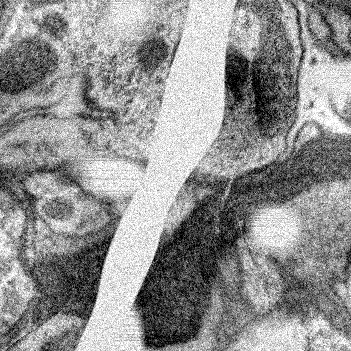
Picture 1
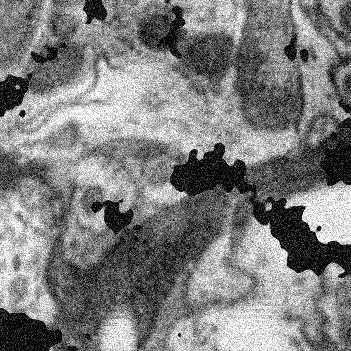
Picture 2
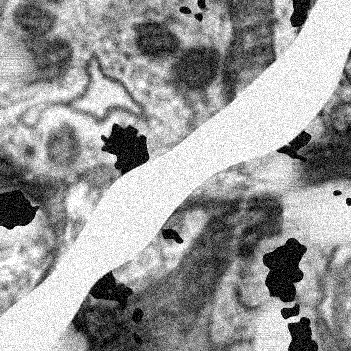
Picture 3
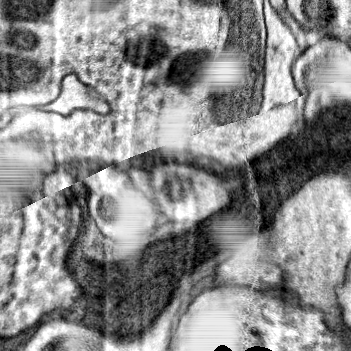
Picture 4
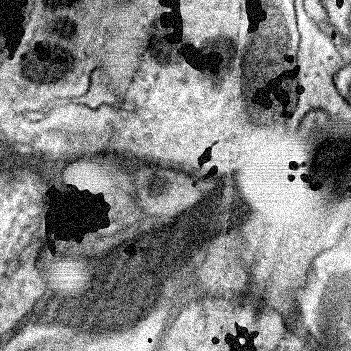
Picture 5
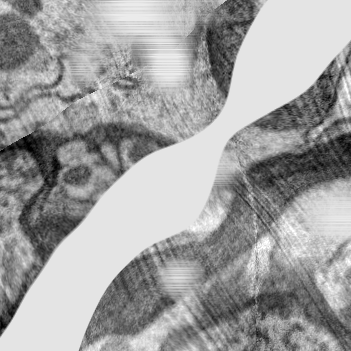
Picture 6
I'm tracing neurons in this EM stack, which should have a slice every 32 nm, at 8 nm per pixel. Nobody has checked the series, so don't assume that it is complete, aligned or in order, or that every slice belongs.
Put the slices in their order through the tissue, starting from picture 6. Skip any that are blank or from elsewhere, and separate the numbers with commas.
6, 1, 5, 4, 2, 3

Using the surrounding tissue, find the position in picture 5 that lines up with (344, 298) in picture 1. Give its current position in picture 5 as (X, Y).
(299, 301)

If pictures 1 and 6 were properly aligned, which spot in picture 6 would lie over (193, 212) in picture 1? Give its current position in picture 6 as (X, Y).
(229, 215)

